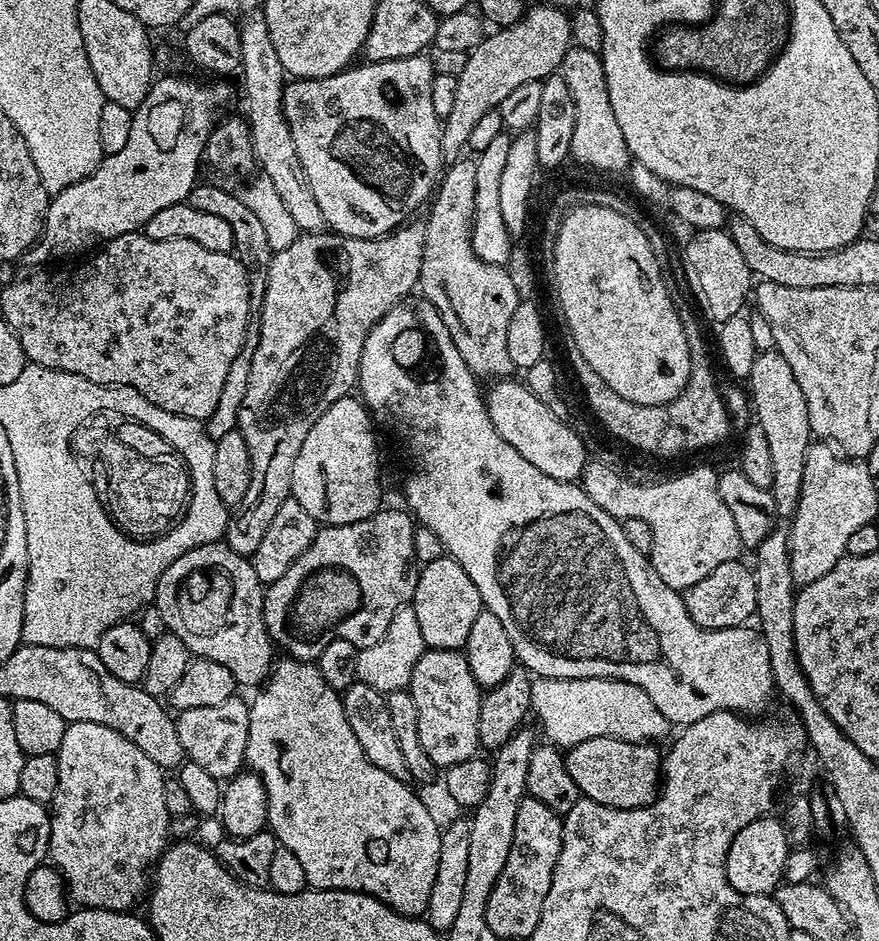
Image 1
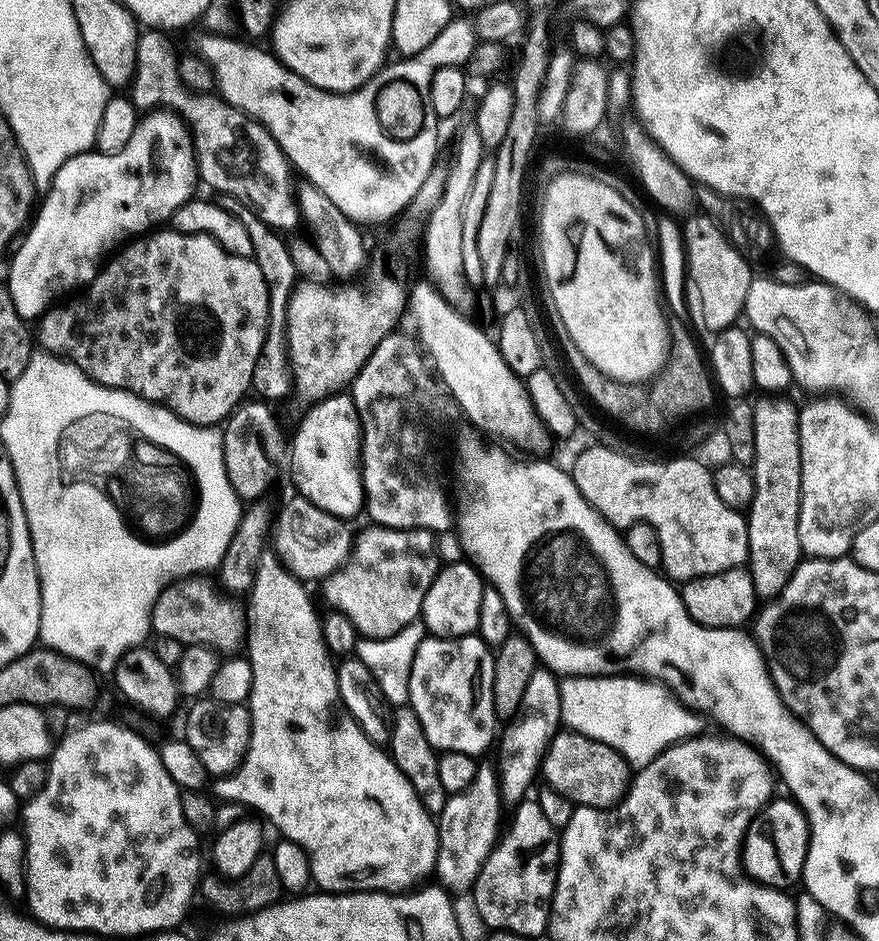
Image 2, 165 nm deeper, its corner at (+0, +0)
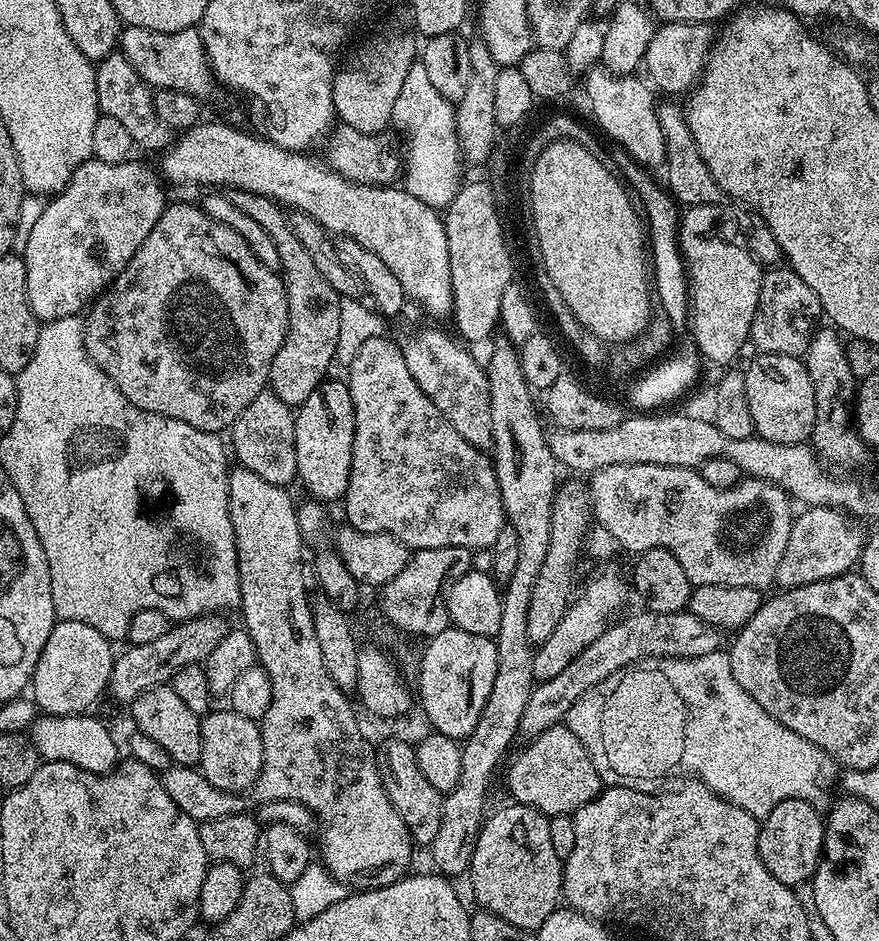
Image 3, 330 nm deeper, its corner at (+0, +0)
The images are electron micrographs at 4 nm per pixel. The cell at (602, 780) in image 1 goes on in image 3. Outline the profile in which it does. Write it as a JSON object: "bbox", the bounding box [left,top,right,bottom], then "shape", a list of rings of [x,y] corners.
{"bbox":[508,723,601,817],"shape":[[[563,723],[543,729],[527,743],[508,764],[508,792],[515,803],[536,808],[550,817],[563,812],[575,813],[576,809],[600,795],[601,773],[596,761],[588,755],[580,739]]]}

